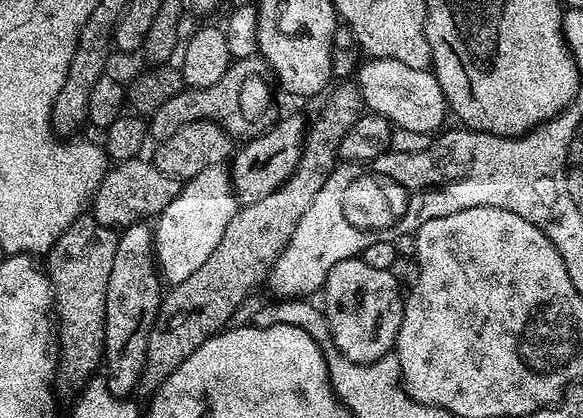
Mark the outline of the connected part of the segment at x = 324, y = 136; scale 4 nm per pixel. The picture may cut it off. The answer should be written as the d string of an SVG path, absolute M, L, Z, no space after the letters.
M346 80L338 84L338 87L336 86L329 91L329 94L331 93L330 99L323 104L322 111L319 112L314 126L312 122L312 125L307 129L306 139L302 142L300 160L296 164L292 176L288 176L288 180L284 184L280 184L280 188L276 192L268 192L268 196L264 196L264 200L256 200L247 206L239 205L232 220L228 220L228 228L224 228L224 236L220 236L220 244L216 244L212 256L208 256L208 260L204 260L204 264L200 264L200 268L196 268L196 272L192 272L192 276L188 276L188 280L180 280L180 284L170 286L165 291L147 340L145 364L140 383L141 389L144 388L147 392L157 390L162 385L162 381L168 376L172 376L172 372L176 372L176 368L180 368L180 364L185 358L192 356L192 352L196 352L196 348L200 348L200 344L204 344L211 336L220 334L227 329L231 325L230 317L241 308L242 301L261 282L263 285L267 281L270 270L276 264L280 252L284 252L288 240L292 240L292 232L296 228L296 224L300 222L300 216L308 210L308 204L312 204L312 200L316 200L316 192L320 192L320 188L324 188L324 180L328 180L328 176L334 171L335 165L339 161L338 149L340 148L340 140L344 140L344 132L348 132L348 128L352 128L352 124L356 124L356 120L364 112L362 94L353 81Z

